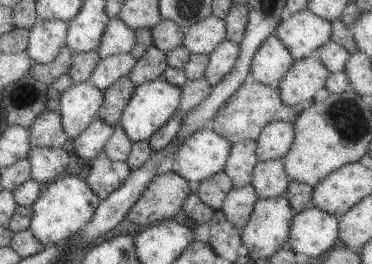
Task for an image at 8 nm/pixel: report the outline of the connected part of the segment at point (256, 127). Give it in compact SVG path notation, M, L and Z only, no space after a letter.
M246 78L211 117L211 130L232 145L239 141L254 141L267 123L273 121L292 123L296 116L290 107L280 101L276 88Z

